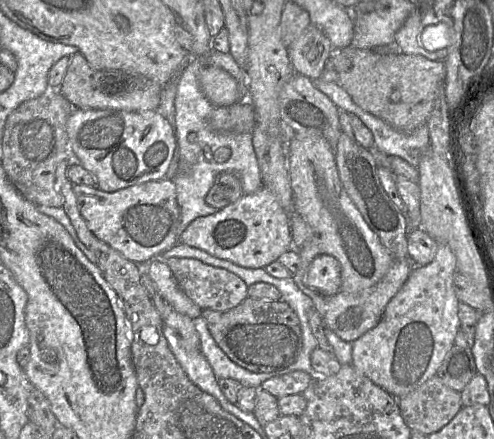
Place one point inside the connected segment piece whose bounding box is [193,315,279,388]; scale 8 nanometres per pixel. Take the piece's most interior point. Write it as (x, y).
(223, 367)

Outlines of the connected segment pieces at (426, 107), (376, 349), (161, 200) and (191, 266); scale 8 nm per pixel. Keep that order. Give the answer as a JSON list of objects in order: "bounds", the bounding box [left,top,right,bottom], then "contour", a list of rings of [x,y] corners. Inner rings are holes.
[{"bounds":[328,45,446,132],"contour":[[[348,45],[332,48],[328,59],[338,74],[337,83],[359,107],[403,132],[412,132],[427,122],[446,77],[444,61],[431,61],[421,55],[358,49]]]},{"bounds":[351,243,460,399],"contour":[[[438,243],[434,259],[427,265],[415,265],[413,267],[406,282],[403,284],[398,293],[388,303],[380,322],[374,328],[363,334],[352,343],[351,365],[356,368],[362,375],[370,379],[374,384],[383,388],[385,391],[387,391],[397,399],[409,394],[421,384],[426,382],[428,379],[435,376],[438,369],[442,365],[447,353],[455,345],[454,340],[456,334],[458,333],[458,331],[460,331],[460,320],[458,317],[459,300],[456,297],[453,288],[453,279],[456,272],[457,270],[455,255],[446,244]]]},{"bounds":[74,179,180,264],"contour":[[[170,179],[148,181],[114,192],[105,192],[96,186],[74,185],[80,214],[91,232],[101,241],[118,251],[124,258],[143,264],[179,242],[178,226],[180,209],[177,202],[176,187]]]},{"bounds":[165,258,248,311],"contour":[[[168,258],[165,262],[185,295],[202,310],[228,311],[248,297],[248,286],[232,272],[194,258]]]}]

